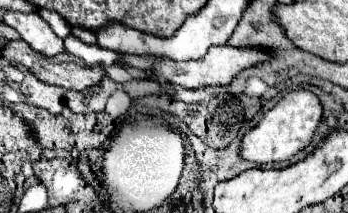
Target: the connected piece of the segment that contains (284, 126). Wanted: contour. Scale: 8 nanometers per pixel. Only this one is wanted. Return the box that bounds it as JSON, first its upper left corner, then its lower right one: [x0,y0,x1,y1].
[242,89,324,163]

